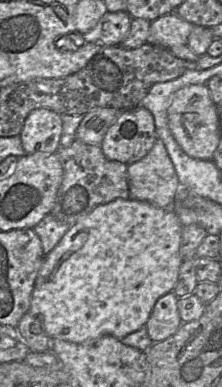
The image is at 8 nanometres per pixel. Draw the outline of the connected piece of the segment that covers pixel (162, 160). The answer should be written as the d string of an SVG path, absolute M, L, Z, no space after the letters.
M159 138L145 157L127 166L127 177L131 199L171 209L180 185L173 163Z

